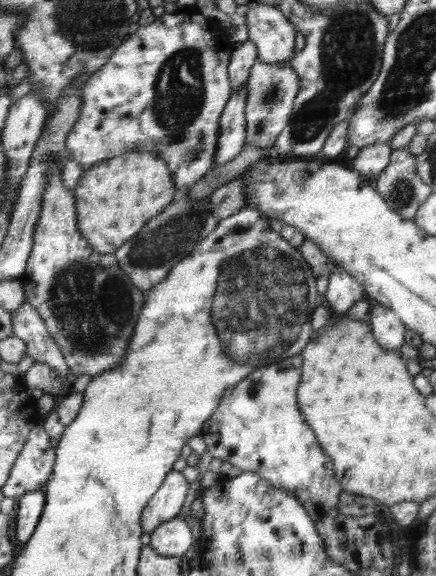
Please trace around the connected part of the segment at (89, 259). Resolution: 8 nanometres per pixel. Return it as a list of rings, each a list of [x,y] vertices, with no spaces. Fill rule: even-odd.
[[[53,164],[47,170],[47,184],[41,200],[41,212],[35,222],[33,245],[24,273],[19,283],[29,305],[43,319],[48,333],[59,346],[71,373],[71,379],[78,375],[95,377],[117,367],[129,349],[129,341],[145,303],[144,291],[135,288],[131,279],[119,268],[118,257],[114,254],[101,255],[78,229],[78,214],[75,193],[63,184],[63,165]]]

